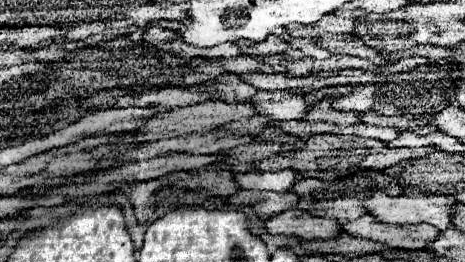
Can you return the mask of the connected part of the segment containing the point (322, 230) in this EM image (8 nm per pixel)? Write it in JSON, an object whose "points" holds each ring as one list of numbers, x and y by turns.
{"points":[[298,208,284,210,270,220,266,220,266,232,274,236,298,236,302,240,316,240,316,238,336,238,340,236,340,226,336,220,330,218,314,218]]}

